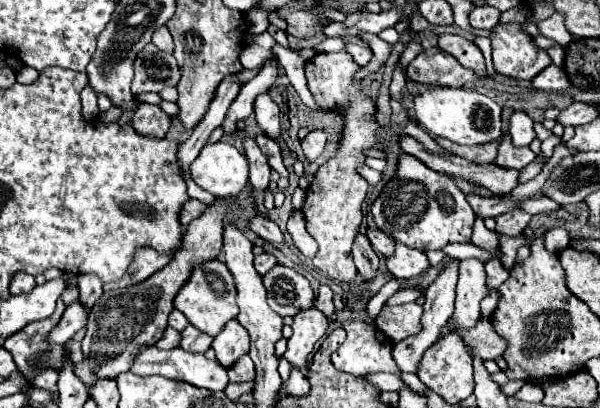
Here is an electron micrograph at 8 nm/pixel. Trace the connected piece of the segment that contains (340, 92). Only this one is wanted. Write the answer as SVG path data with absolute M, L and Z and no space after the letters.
M347 50L335 54L315 54L307 62L307 84L317 100L327 112L335 110L337 106L345 106L345 132L337 154L323 164L315 172L315 180L307 190L307 198L303 204L303 214L307 222L307 232L317 240L319 252L313 258L313 266L325 272L329 278L337 282L351 282L357 274L357 268L351 260L351 246L359 232L359 224L363 218L361 204L367 196L367 182L357 174L357 166L365 162L363 150L375 148L379 124L375 122L375 104L359 90L359 82L353 80L353 74L359 66L353 62Z

